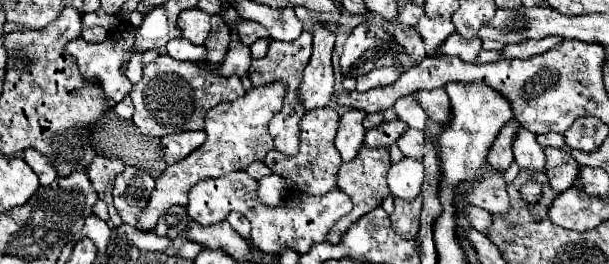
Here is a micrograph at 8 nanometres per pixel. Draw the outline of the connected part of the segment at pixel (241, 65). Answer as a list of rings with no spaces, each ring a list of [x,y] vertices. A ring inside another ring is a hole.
[[[231,30],[231,40],[229,40],[229,48],[227,54],[223,58],[223,62],[219,66],[215,66],[215,74],[229,78],[229,76],[245,76],[251,65],[251,52],[250,47],[245,46],[237,36],[235,30]]]

